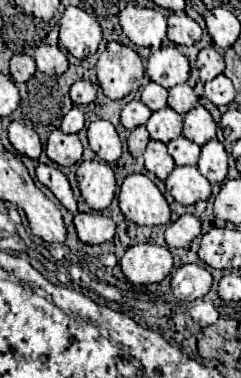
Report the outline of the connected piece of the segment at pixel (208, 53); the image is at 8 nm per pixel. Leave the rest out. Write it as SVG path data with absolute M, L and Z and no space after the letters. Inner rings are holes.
M203 48L197 56L197 68L199 68L201 80L207 82L225 70L225 60L215 48Z

